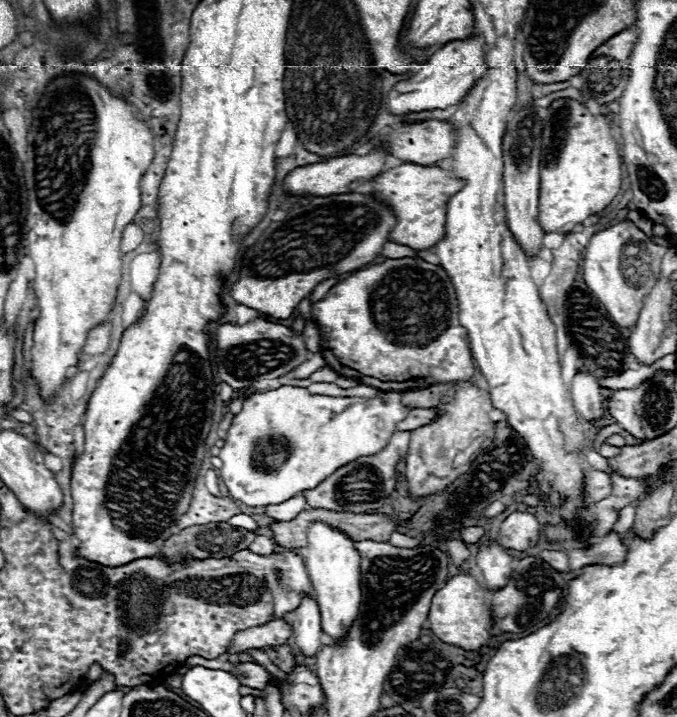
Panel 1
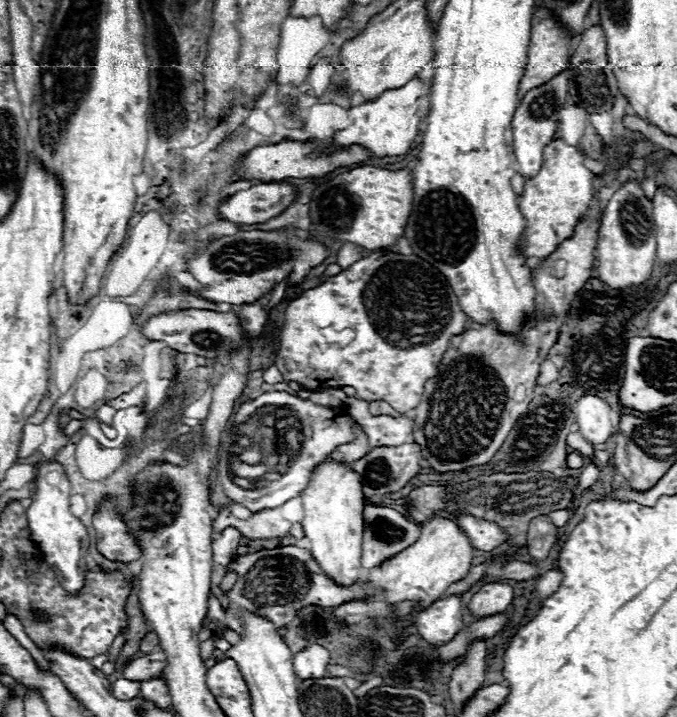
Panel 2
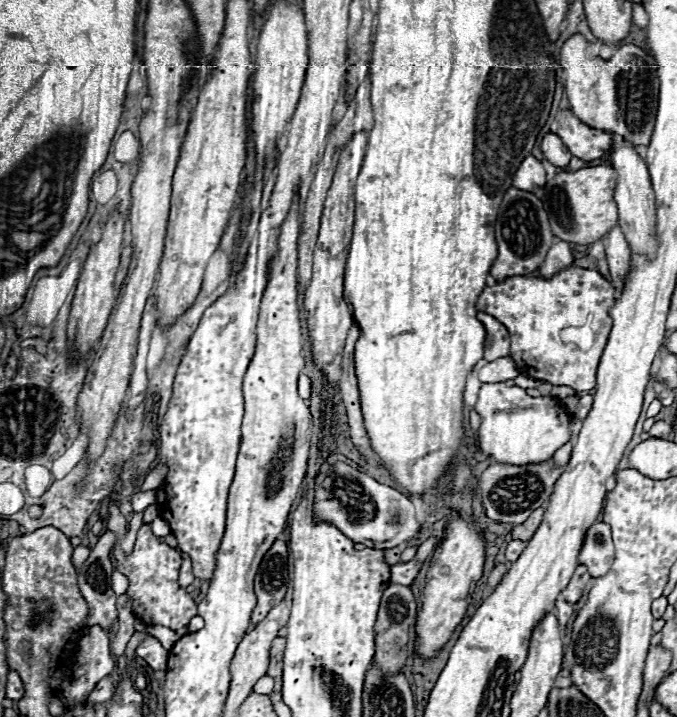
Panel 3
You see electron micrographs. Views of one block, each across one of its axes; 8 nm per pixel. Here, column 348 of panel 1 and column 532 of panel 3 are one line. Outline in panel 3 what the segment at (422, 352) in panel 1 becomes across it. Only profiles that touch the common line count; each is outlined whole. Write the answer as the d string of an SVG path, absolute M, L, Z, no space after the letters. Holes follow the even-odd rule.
M568 266L560 272L556 272L550 278L542 276L510 276L494 286L486 286L480 294L476 308L480 312L486 312L500 320L508 332L510 332L510 358L516 362L516 368L536 380L550 382L552 386L570 386L576 390L576 394L588 392L596 386L596 368L602 356L602 350L606 346L612 318L610 318L610 306L614 304L614 288L612 284L596 270ZM564 338L588 338L590 346L580 348L574 340L564 342Z

